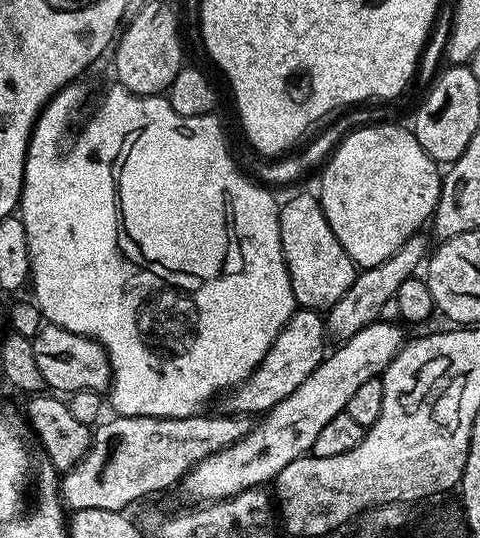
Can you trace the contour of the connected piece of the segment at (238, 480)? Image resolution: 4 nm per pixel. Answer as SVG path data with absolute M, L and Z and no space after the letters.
M385 320L372 321L370 325L363 327L363 331L355 331L355 335L344 338L338 344L341 346L334 353L332 350L326 355L322 359L321 365L315 367L315 371L311 371L311 375L307 375L307 379L303 379L303 383L299 383L299 387L295 387L295 391L291 391L291 395L287 395L287 399L283 399L283 403L275 403L275 407L258 420L261 422L258 425L256 422L250 428L246 437L239 439L231 447L203 459L186 477L182 477L179 489L182 489L193 500L190 502L216 503L239 495L248 489L268 486L268 481L269 484L276 482L279 471L283 471L283 467L287 467L287 463L306 456L312 450L319 431L323 431L323 427L327 427L327 423L331 423L331 419L335 419L335 415L345 411L351 395L357 388L361 384L367 383L367 379L380 377L391 363L391 359L395 359L395 355L401 350L403 336L401 337L400 327L402 328L402 326L400 324L392 325L391 322Z

